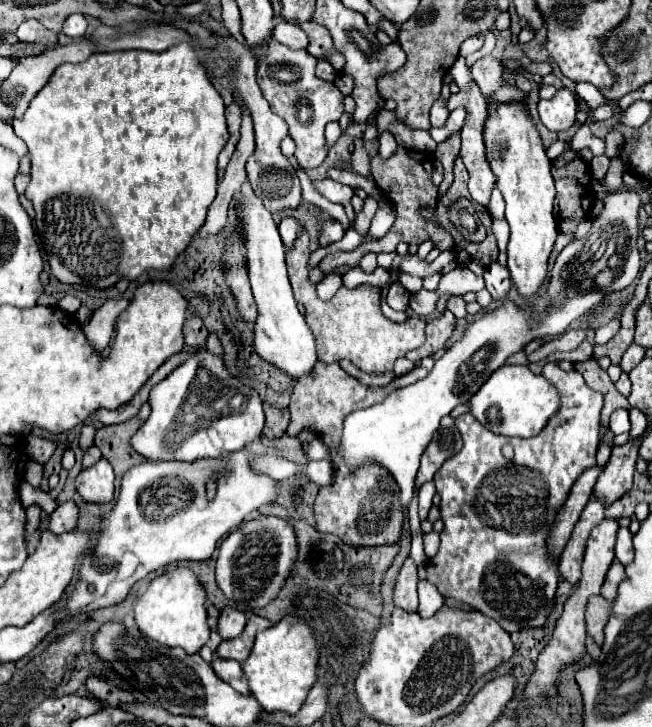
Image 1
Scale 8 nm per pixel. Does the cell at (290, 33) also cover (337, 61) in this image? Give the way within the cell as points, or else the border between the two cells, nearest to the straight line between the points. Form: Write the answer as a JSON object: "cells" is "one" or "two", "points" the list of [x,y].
{"cells":"two","points":[[297,23],[297,25],[300,26],[300,28],[304,29],[304,32],[308,35],[308,38],[310,39],[310,45],[307,51]]}

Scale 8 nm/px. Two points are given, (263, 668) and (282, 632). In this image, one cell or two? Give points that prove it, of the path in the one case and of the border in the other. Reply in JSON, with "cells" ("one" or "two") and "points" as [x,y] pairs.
{"cells":"one","points":[[269,650]]}

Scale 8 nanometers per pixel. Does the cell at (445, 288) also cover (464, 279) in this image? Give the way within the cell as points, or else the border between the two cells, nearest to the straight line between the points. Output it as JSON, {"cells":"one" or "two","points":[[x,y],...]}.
{"cells":"one","points":[[455,286]]}

